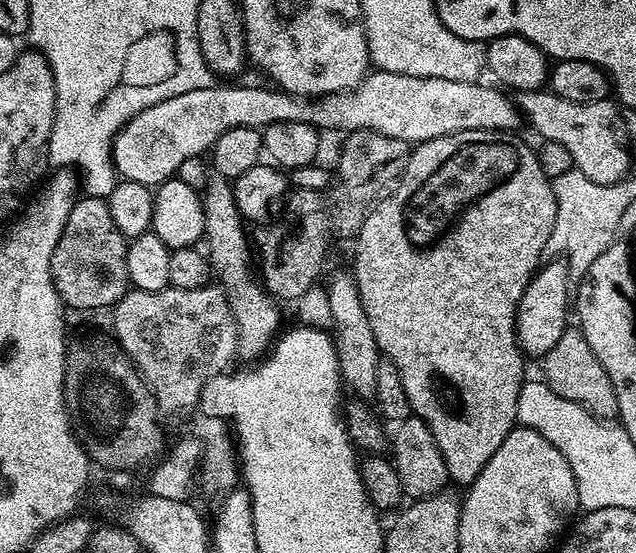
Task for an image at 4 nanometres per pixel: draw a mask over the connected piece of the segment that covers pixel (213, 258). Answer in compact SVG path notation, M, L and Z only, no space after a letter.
M208 172L207 185L201 190L201 196L205 215L203 228L205 249L209 254L211 268L217 274L218 284L227 294L228 305L239 328L238 356L240 358L243 356L247 360L244 362L251 363L260 355L266 354L276 340L281 329L278 309L280 306L276 298L260 284L253 272L253 245L249 240L249 229L247 233L245 218L239 214L239 208L235 206L232 182L217 172Z

